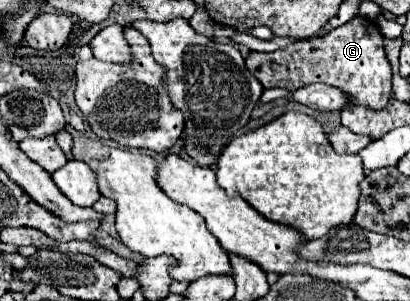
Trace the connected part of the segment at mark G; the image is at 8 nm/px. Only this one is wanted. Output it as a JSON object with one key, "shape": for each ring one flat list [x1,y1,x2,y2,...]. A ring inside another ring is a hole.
{"shape":[[355,16,347,24,333,28,325,36,299,40,291,46,279,48,271,54,249,52,247,54,247,70,263,84,263,88,303,88,313,82,323,82,343,90,349,96,347,106,365,106,371,110,381,110,391,100,391,64,383,50,383,36,379,28]]}

